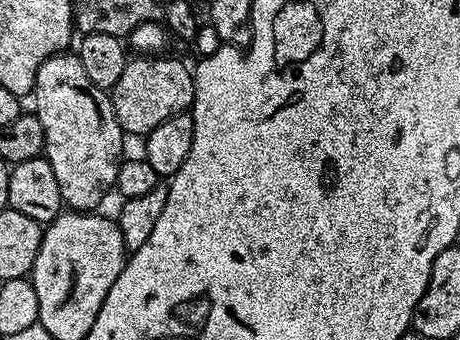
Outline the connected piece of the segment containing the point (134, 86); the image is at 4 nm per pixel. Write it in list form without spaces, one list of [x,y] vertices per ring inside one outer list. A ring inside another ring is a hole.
[[[138,55],[127,60],[120,79],[109,90],[110,102],[123,134],[151,133],[156,127],[160,127],[160,123],[164,123],[164,119],[172,119],[172,115],[185,113],[193,106],[194,75],[191,66],[170,56]]]

